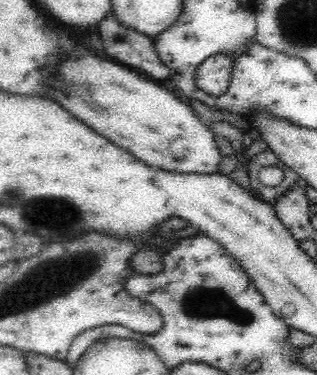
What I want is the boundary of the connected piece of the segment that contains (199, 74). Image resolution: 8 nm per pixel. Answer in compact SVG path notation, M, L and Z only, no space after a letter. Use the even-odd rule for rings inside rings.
M217 53L210 55L206 61L202 61L194 73L196 86L204 93L210 96L220 96L228 91L224 71L226 63L224 63Z

